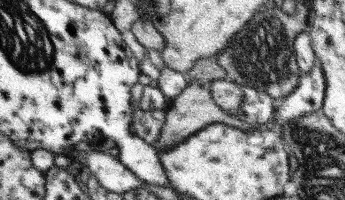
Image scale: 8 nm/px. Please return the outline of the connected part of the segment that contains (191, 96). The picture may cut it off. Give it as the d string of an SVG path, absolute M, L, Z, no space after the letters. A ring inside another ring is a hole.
M197 81L197 83L189 83L181 95L170 99L165 113L165 124L160 126L158 141L153 146L158 155L161 154L164 149L171 150L178 144L183 144L195 133L201 132L205 129L205 127L215 123L223 123L223 125L237 127L237 129L243 129L243 131L251 131L251 129L264 129L264 124L248 124L242 122L241 120L235 118L234 115L231 115L223 110L215 99L213 99L213 93L211 93L211 85L209 82L205 83L205 85L201 85L199 81Z

